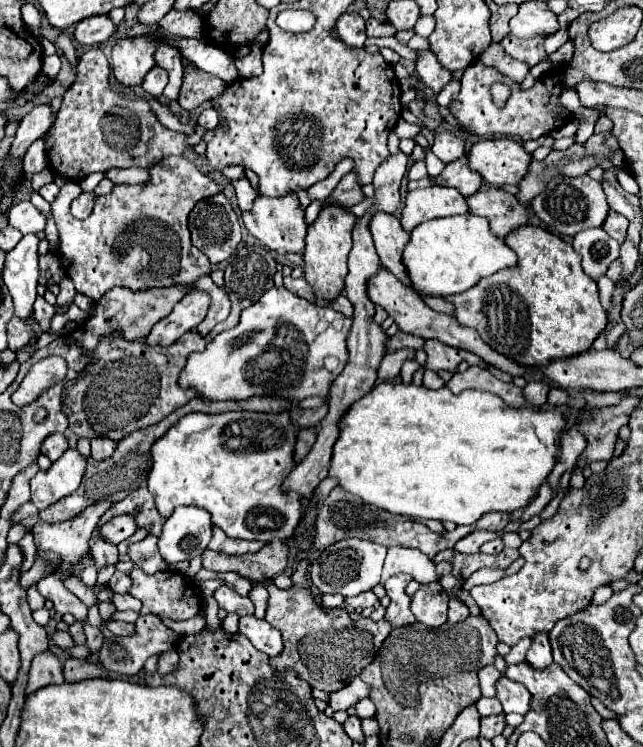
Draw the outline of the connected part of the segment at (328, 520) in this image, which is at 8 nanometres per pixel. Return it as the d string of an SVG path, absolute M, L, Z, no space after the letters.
M336 486L330 496L324 500L322 510L318 512L318 520L316 520L316 534L312 540L312 546L322 550L326 546L332 546L334 542L342 540L342 538L362 538L362 540L370 540L370 542L378 542L386 548L392 546L404 546L404 548L418 548L424 554L428 554L430 558L434 558L440 550L446 548L454 548L454 544L464 538L466 534L470 534L470 530L502 530L506 524L510 522L510 514L486 514L482 516L474 526L456 526L456 530L452 532L442 532L436 534L432 530L428 530L422 522L410 520L410 518L402 518L402 516L394 516L388 514L384 510L378 510L376 506L364 504L360 498L344 492L340 486Z

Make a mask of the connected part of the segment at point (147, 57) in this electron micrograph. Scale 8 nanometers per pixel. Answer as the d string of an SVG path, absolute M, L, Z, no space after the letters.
M150 34L136 38L122 38L114 44L112 50L112 72L116 80L124 86L136 86L148 74L148 70L156 64L154 54L160 42Z

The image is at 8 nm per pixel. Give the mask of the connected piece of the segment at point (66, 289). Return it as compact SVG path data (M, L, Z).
M64 278L60 282L60 294L58 294L58 300L56 304L70 304L76 296L76 290L74 290L74 284L70 282L70 278Z

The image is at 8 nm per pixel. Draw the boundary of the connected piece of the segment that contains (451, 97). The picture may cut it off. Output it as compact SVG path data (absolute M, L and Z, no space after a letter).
M450 82L440 94L438 94L438 104L440 106L444 106L444 108L448 108L454 100L456 100L456 96L458 96L458 90L460 90L460 84L458 82Z

